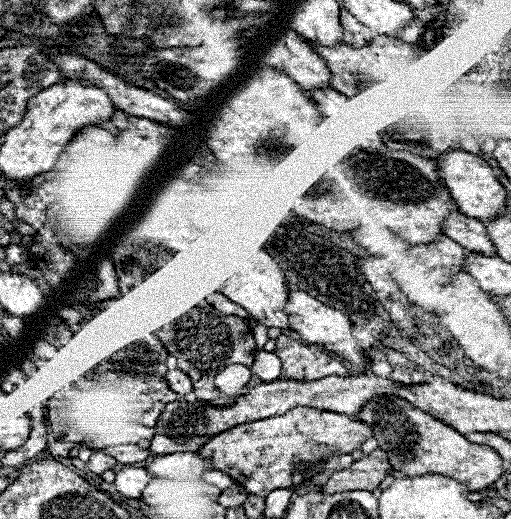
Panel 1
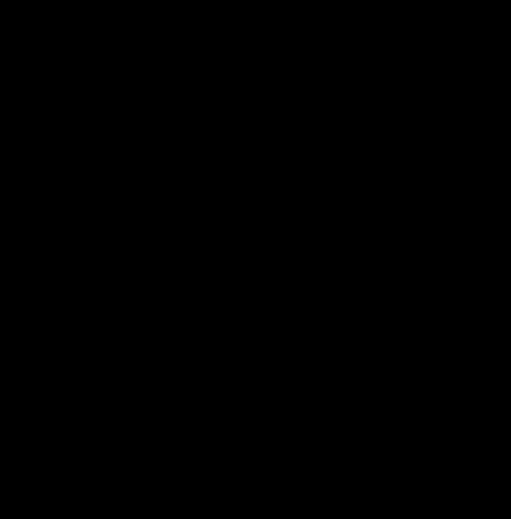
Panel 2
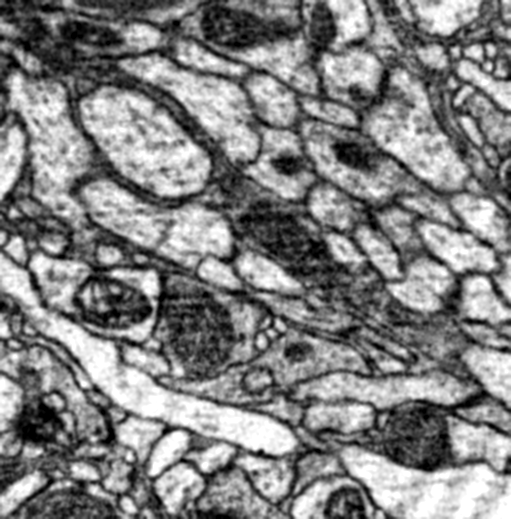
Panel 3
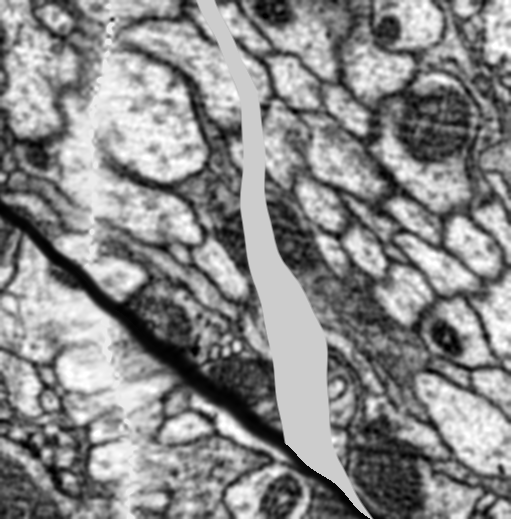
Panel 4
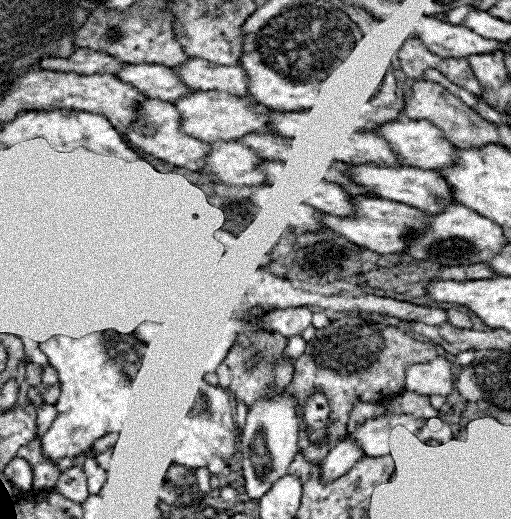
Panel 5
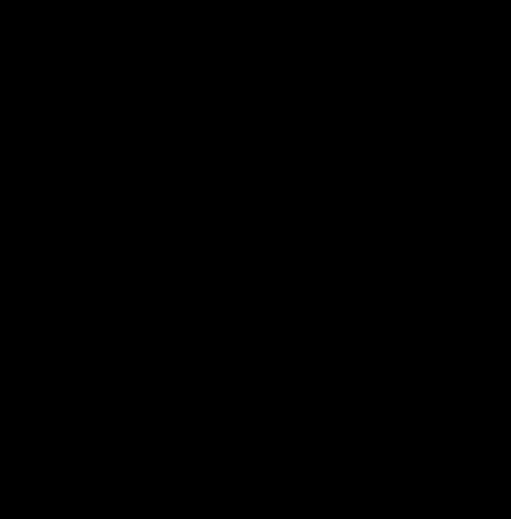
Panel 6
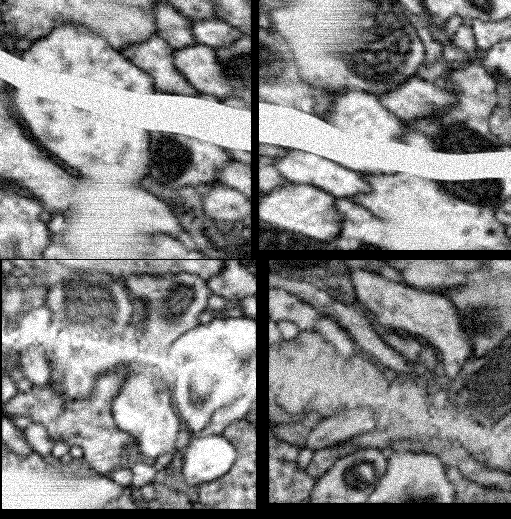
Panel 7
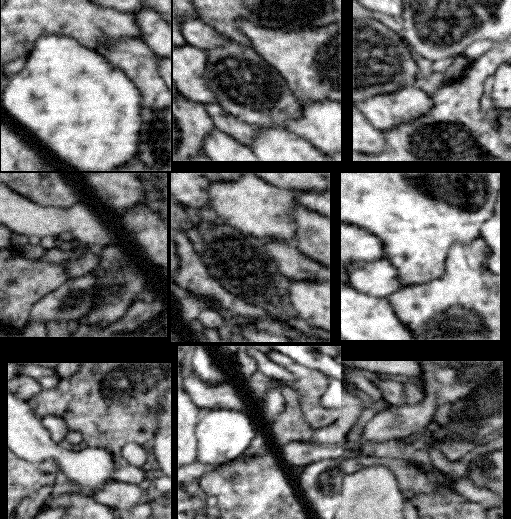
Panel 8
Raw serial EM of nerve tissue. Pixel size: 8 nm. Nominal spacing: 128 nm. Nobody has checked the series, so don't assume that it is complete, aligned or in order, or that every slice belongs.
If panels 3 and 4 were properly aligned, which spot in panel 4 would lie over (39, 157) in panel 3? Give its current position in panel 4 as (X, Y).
(38, 135)

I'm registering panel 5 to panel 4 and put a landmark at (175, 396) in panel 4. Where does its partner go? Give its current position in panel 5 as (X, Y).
(298, 454)

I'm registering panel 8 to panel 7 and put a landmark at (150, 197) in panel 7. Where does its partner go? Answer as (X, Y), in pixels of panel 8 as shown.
(145, 185)

